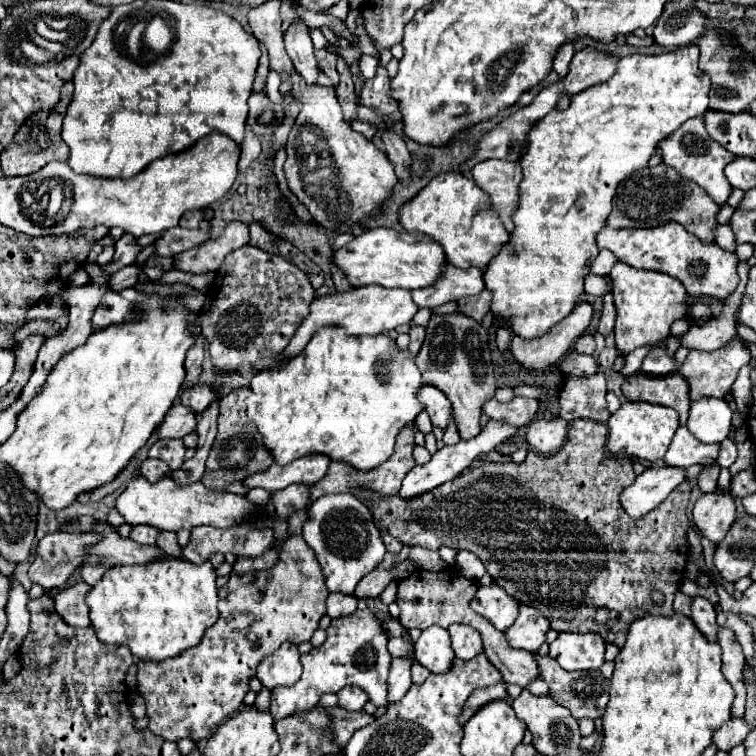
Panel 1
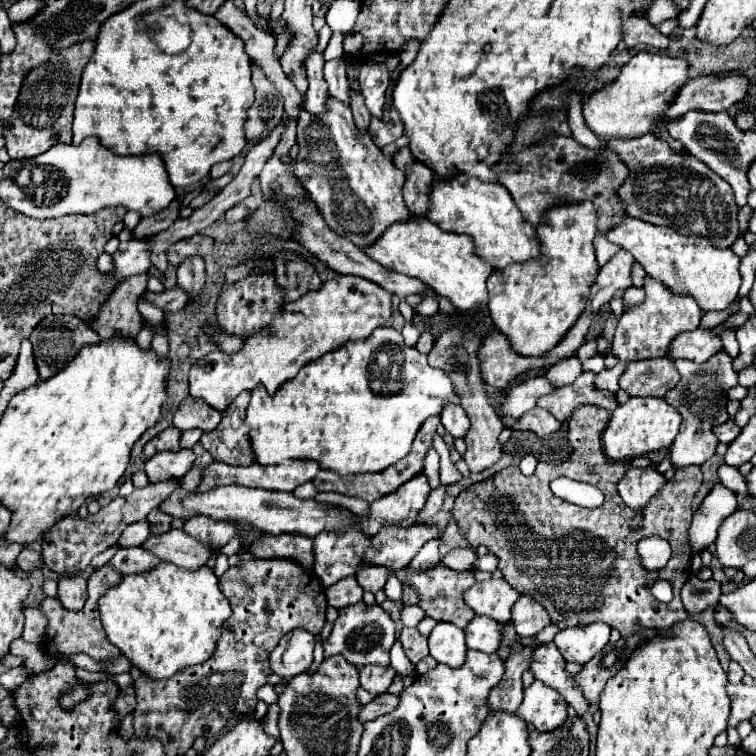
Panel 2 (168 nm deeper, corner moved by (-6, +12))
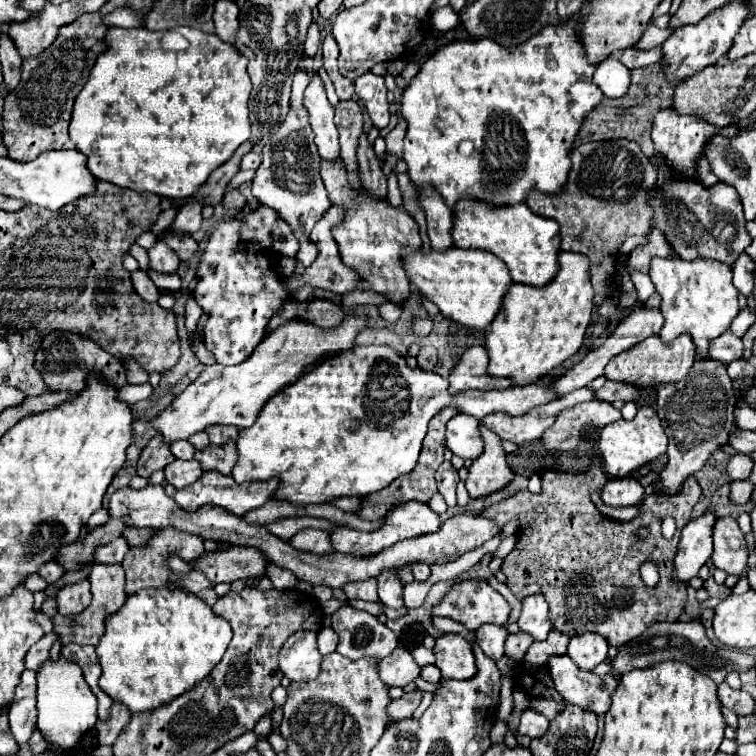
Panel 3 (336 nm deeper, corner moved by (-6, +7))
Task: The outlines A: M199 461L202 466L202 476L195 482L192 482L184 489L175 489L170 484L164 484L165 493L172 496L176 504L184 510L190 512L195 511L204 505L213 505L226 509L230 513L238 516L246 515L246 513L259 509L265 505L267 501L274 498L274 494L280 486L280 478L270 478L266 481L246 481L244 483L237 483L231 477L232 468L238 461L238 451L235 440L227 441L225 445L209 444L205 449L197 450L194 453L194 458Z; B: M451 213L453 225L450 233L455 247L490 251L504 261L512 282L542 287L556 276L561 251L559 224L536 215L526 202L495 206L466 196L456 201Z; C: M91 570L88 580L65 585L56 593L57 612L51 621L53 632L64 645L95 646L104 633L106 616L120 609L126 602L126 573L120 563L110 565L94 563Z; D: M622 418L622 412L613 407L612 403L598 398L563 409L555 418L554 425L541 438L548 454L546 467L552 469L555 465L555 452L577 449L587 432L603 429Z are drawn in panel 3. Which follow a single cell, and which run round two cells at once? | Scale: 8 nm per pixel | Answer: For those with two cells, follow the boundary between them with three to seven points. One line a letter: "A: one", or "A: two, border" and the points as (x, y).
A: two, border (203, 471), (214, 469), (230, 475)
B: one
C: two, border (88, 580), (91, 592), (89, 603), (77, 614), (62, 615), (56, 612)
D: one

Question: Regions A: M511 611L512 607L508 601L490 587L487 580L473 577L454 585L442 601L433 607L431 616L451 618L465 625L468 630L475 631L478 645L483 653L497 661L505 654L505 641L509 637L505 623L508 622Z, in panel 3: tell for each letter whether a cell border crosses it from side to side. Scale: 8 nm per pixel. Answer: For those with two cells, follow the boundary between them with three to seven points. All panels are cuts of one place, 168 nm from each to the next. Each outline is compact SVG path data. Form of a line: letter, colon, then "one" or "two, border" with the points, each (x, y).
A: two, border (504, 626), (485, 623), (475, 631)

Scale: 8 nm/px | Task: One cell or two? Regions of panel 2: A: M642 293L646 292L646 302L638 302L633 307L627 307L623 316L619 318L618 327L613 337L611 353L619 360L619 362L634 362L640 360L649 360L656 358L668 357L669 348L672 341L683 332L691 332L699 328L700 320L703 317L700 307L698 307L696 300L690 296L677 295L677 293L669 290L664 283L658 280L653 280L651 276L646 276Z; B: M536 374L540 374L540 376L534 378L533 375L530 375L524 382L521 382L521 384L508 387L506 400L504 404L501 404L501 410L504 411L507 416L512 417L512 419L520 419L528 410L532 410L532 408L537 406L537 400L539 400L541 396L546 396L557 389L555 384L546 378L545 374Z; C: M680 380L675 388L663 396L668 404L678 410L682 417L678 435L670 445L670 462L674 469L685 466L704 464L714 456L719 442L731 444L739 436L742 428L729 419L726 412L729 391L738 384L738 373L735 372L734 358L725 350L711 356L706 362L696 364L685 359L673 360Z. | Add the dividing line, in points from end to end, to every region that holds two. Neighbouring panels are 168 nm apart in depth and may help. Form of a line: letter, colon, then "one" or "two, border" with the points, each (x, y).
A: one
B: one
C: two, border (728, 418), (713, 430), (714, 435), (719, 441)

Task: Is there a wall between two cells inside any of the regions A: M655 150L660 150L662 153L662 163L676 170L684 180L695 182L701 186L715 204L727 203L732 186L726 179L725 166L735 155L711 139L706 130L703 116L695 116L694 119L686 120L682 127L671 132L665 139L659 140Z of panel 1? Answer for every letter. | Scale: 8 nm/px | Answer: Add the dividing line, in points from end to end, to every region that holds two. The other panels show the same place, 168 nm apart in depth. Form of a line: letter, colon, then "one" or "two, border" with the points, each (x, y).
A: one

